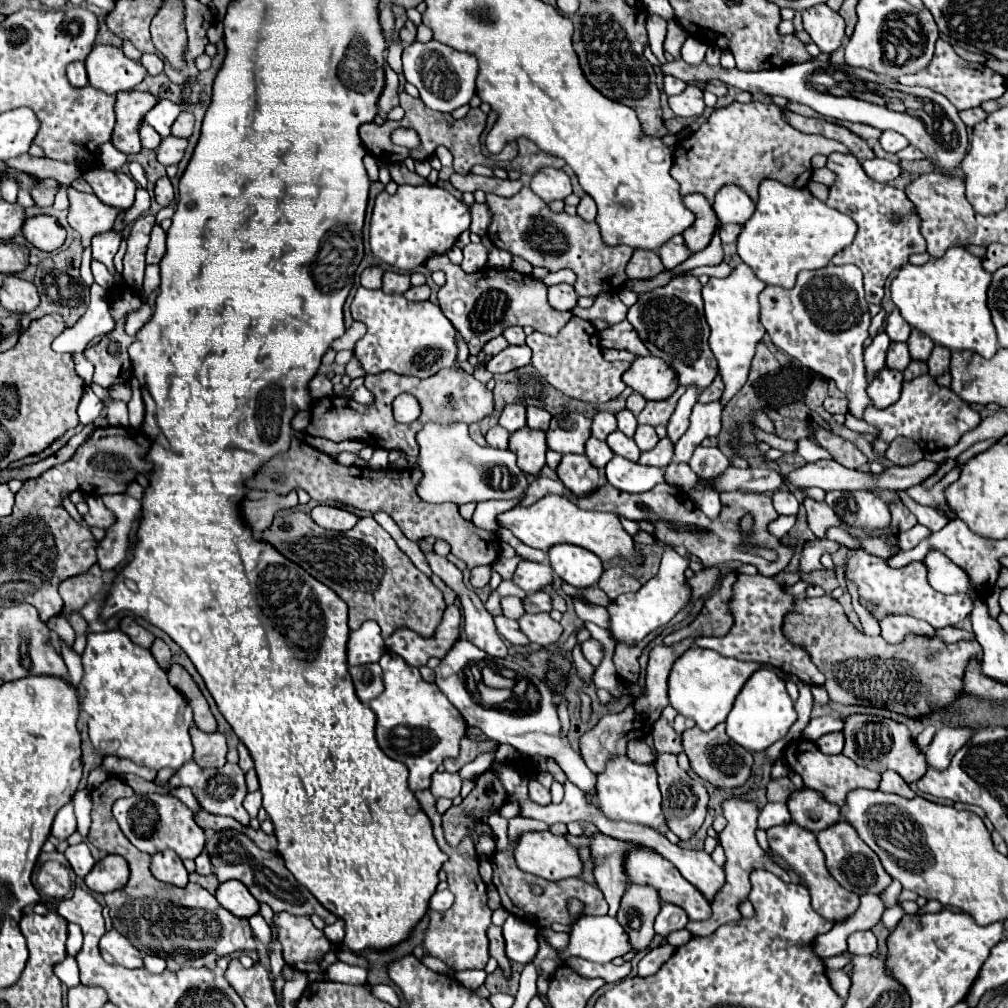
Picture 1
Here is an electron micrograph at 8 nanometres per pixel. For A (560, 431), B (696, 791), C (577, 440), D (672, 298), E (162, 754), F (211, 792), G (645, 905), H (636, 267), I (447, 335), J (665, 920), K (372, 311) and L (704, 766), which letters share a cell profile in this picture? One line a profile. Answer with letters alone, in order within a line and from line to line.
A C
B
D
E
F
G
H
I K
J
L

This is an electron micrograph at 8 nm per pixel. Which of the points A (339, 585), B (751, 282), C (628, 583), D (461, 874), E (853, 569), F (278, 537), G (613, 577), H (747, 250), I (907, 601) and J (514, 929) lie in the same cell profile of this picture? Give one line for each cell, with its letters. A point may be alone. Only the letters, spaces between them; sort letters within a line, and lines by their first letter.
A F
B
C G
D
E I
H
J

